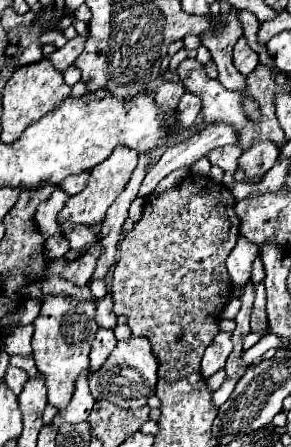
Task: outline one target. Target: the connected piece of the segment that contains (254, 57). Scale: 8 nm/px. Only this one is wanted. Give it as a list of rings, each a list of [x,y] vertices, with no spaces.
[[[244,36],[234,46],[234,66],[244,76],[250,74],[258,66],[258,54],[248,46]]]

